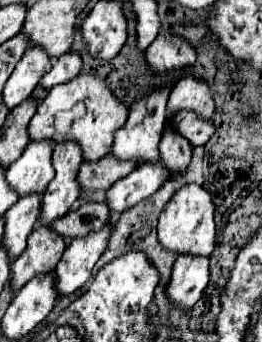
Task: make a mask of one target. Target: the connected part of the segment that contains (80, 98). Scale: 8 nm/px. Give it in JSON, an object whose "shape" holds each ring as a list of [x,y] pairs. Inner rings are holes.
{"shape":[[[84,73],[84,75],[78,75],[76,79],[72,79],[68,83],[60,83],[60,87],[52,87],[48,91],[46,99],[38,105],[38,111],[36,111],[36,115],[32,117],[32,121],[28,125],[28,133],[30,133],[30,139],[32,141],[40,141],[44,137],[50,137],[56,143],[74,139],[76,143],[80,143],[82,153],[84,153],[84,159],[86,161],[96,161],[96,159],[104,157],[112,149],[114,131],[124,125],[126,115],[128,115],[128,107],[122,105],[114,97],[114,93],[110,91],[110,87],[100,77],[90,75],[90,73]],[[75,104],[82,104],[82,106],[85,104],[86,115],[75,118],[72,121],[72,125],[70,125],[70,131],[60,133],[54,127],[54,115],[59,112],[70,111]]]}

